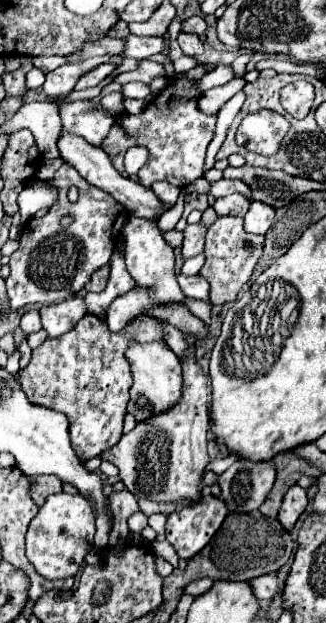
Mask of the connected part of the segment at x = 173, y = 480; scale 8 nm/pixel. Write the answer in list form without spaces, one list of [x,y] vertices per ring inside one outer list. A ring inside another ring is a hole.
[[[186,335],[186,339],[190,343],[190,359],[182,361],[182,367],[184,367],[182,401],[174,409],[136,425],[130,433],[122,435],[122,439],[114,447],[110,447],[108,451],[100,455],[102,459],[112,461],[120,469],[120,479],[124,481],[126,489],[142,499],[152,499],[152,501],[176,501],[176,499],[196,501],[200,499],[200,479],[208,465],[206,443],[208,443],[208,423],[210,423],[210,411],[208,411],[210,387],[208,387],[208,379],[204,377],[204,373],[200,371],[194,359],[194,339],[190,335]]]

